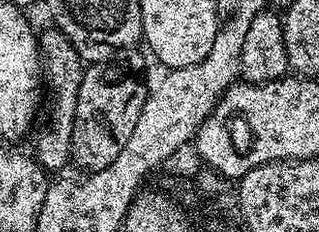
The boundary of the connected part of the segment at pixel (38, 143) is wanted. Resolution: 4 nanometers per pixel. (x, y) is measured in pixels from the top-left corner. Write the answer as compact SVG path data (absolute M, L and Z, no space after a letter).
M47 26L37 36L37 64L48 81L53 92L53 102L49 110L49 125L36 131L34 159L40 163L43 170L52 172L70 163L71 132L74 126L75 107L78 104L79 85L82 83L85 62L82 61L78 47L74 46L60 29Z

